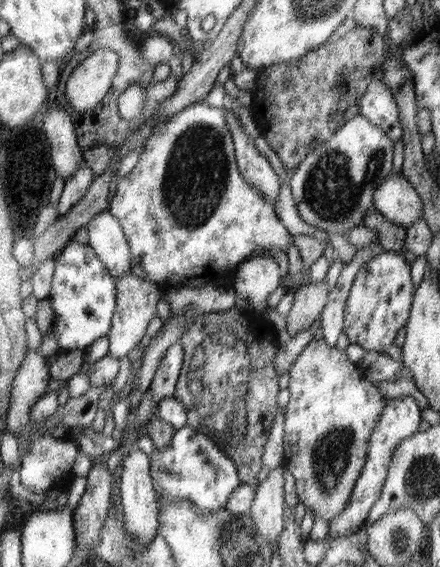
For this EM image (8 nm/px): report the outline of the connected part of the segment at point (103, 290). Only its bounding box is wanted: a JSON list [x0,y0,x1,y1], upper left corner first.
[48,239,118,354]

